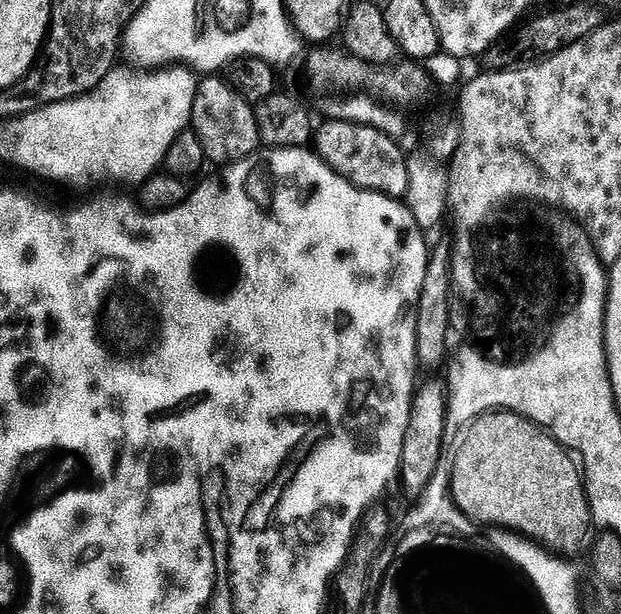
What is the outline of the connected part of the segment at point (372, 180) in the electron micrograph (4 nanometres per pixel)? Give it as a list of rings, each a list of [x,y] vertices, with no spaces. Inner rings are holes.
[[[343,119],[328,124],[332,125],[315,134],[314,149],[339,177],[357,185],[359,189],[369,189],[384,197],[407,198],[409,158],[396,146],[397,142],[393,138],[368,125],[355,125]]]

